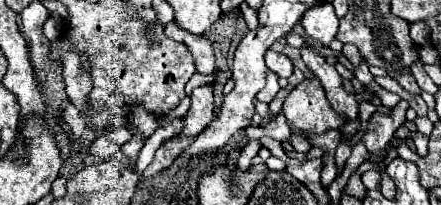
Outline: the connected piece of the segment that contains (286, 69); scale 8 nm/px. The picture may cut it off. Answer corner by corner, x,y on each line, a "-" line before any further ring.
266,51
266,67
276,73
278,77
290,77
292,75
292,61
276,51

